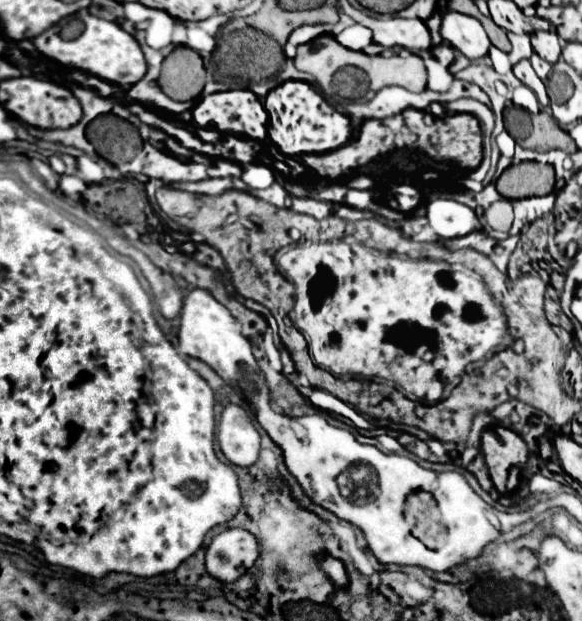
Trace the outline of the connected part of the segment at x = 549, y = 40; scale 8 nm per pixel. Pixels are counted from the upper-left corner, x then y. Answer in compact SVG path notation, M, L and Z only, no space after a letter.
M533 32L531 46L549 64L555 64L557 58L561 56L561 44L559 44L559 36L555 32Z

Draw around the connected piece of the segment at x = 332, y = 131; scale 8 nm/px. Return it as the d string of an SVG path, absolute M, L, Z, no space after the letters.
M289 80L279 84L267 94L263 106L269 114L267 134L279 146L279 150L287 156L329 152L347 144L351 138L349 118L337 112L335 108L331 108L309 82Z

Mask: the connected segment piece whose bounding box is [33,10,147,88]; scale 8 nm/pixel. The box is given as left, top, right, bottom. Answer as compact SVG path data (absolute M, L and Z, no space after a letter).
M79 10L77 18L85 24L81 36L75 40L63 40L59 34L51 34L51 30L47 30L33 38L37 52L47 56L47 60L55 60L55 64L63 64L63 68L83 68L83 72L91 72L91 76L99 76L101 80L111 80L111 84L119 84L121 88L129 88L145 76L145 56L131 34L115 22L89 14L89 10Z

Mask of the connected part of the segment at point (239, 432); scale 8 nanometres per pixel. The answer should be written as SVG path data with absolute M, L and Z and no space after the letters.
M227 404L219 424L219 448L225 458L235 466L251 466L259 456L259 432L253 426L249 414L237 406Z

